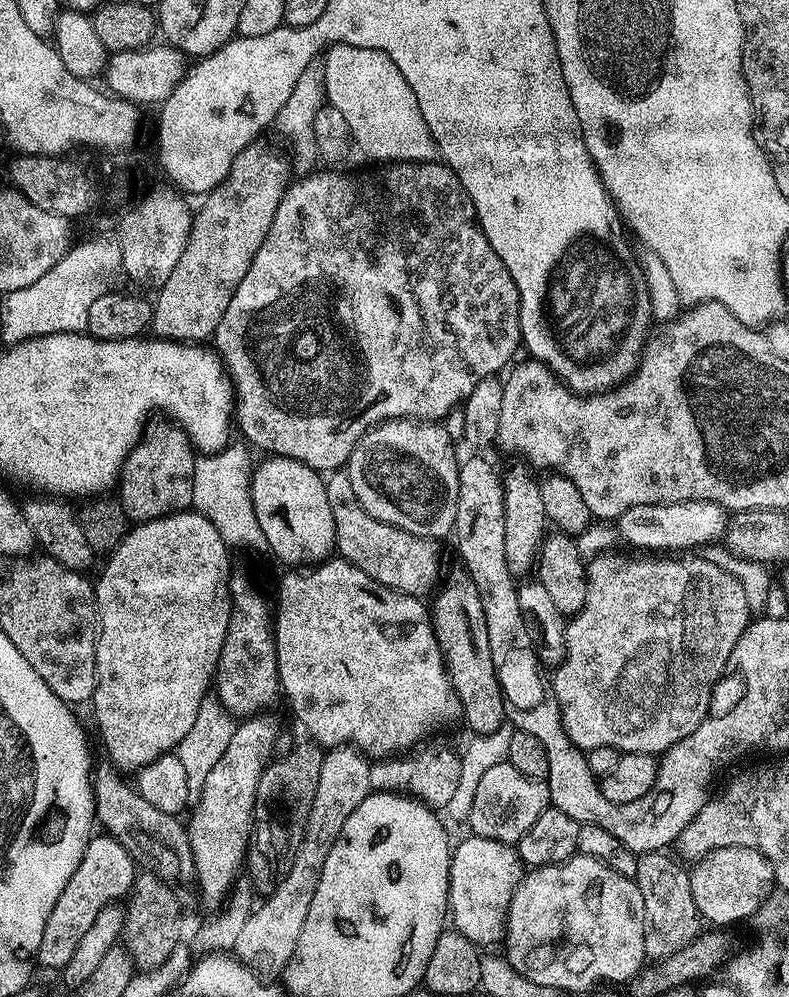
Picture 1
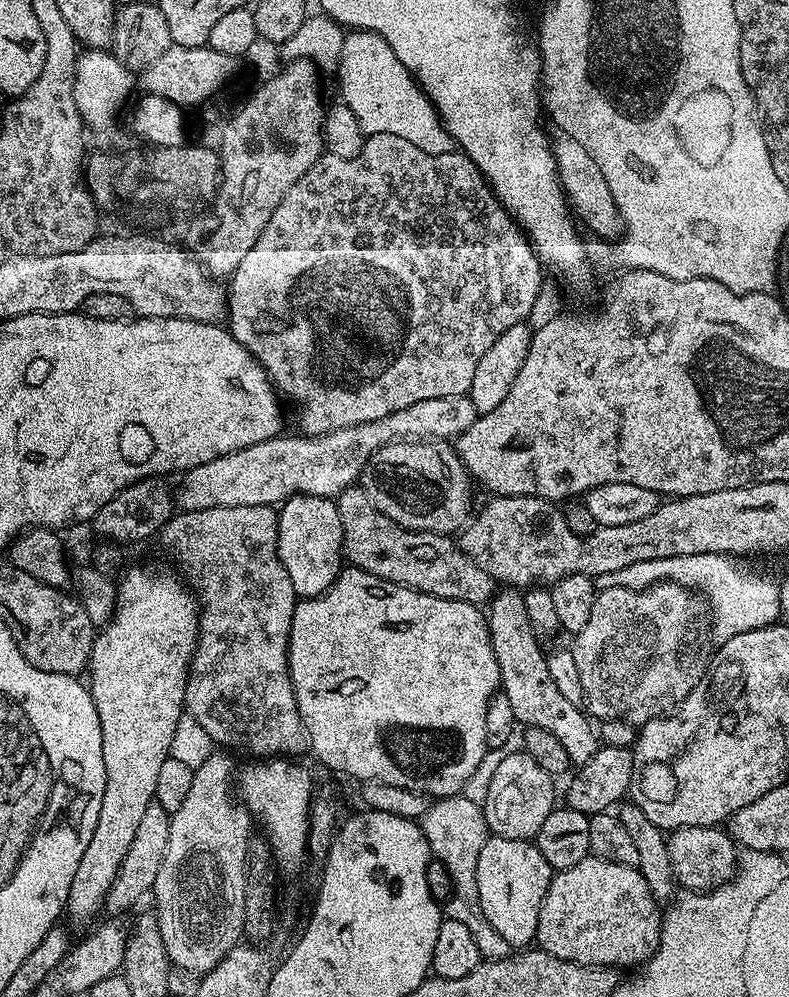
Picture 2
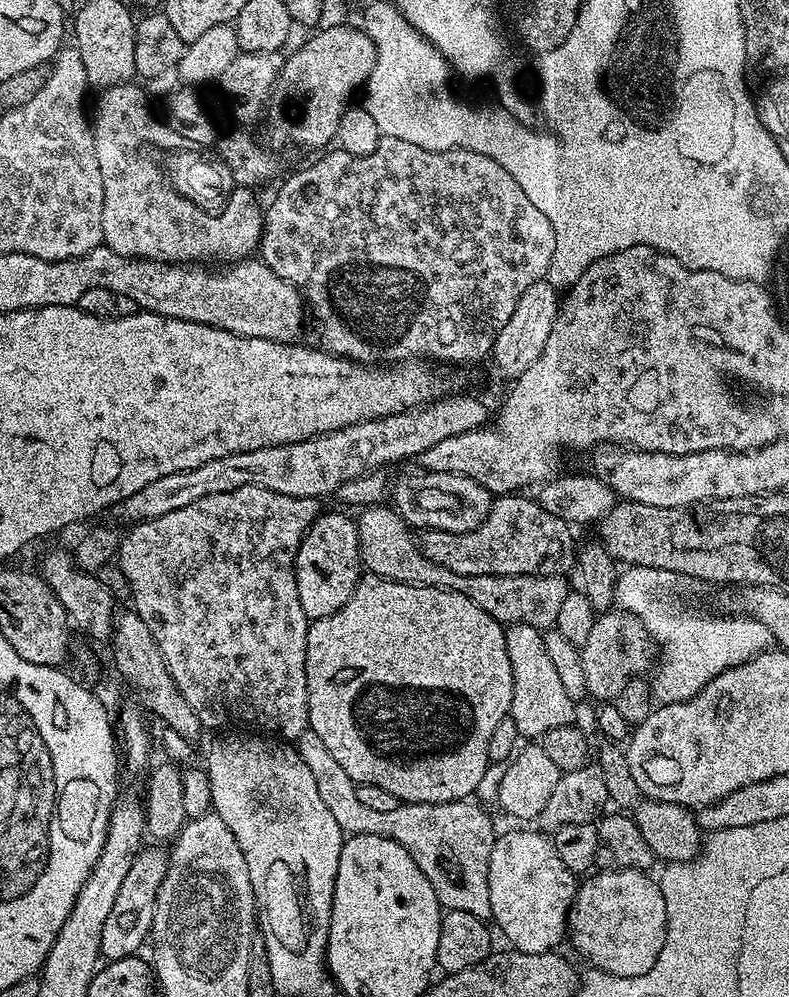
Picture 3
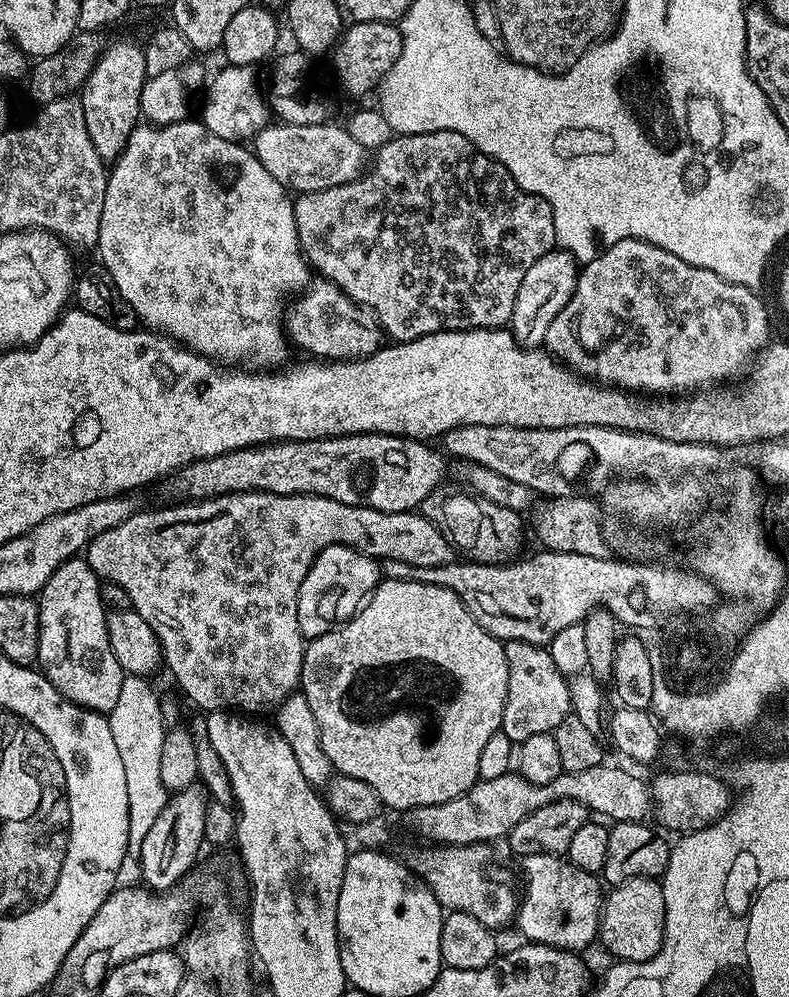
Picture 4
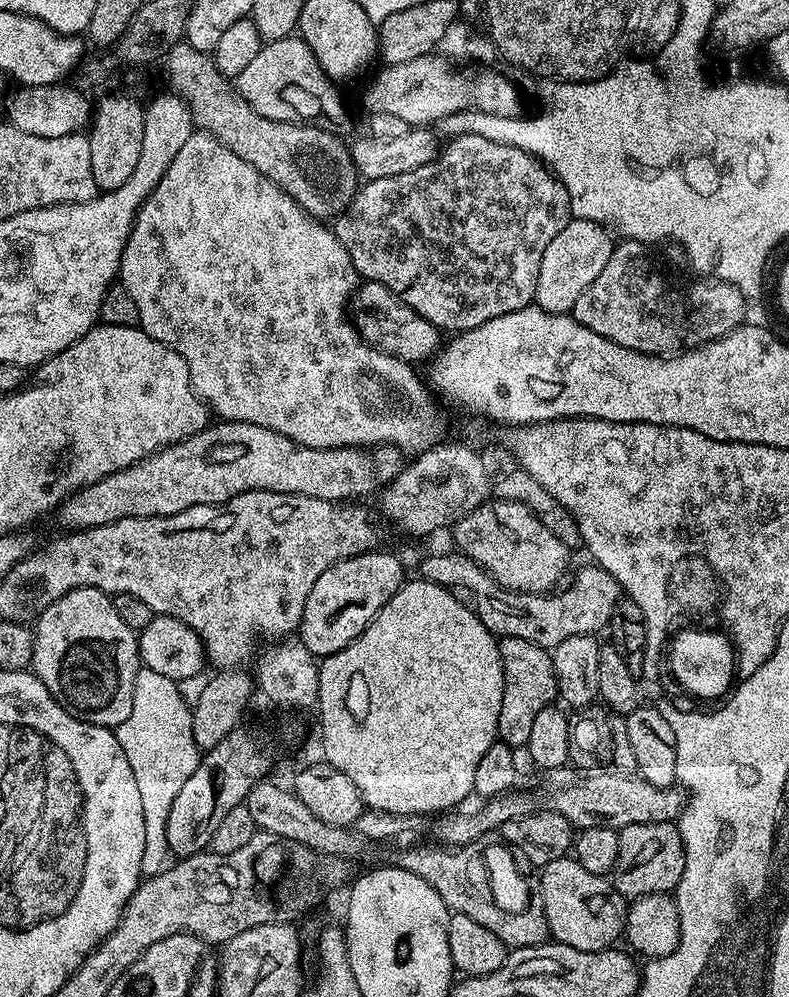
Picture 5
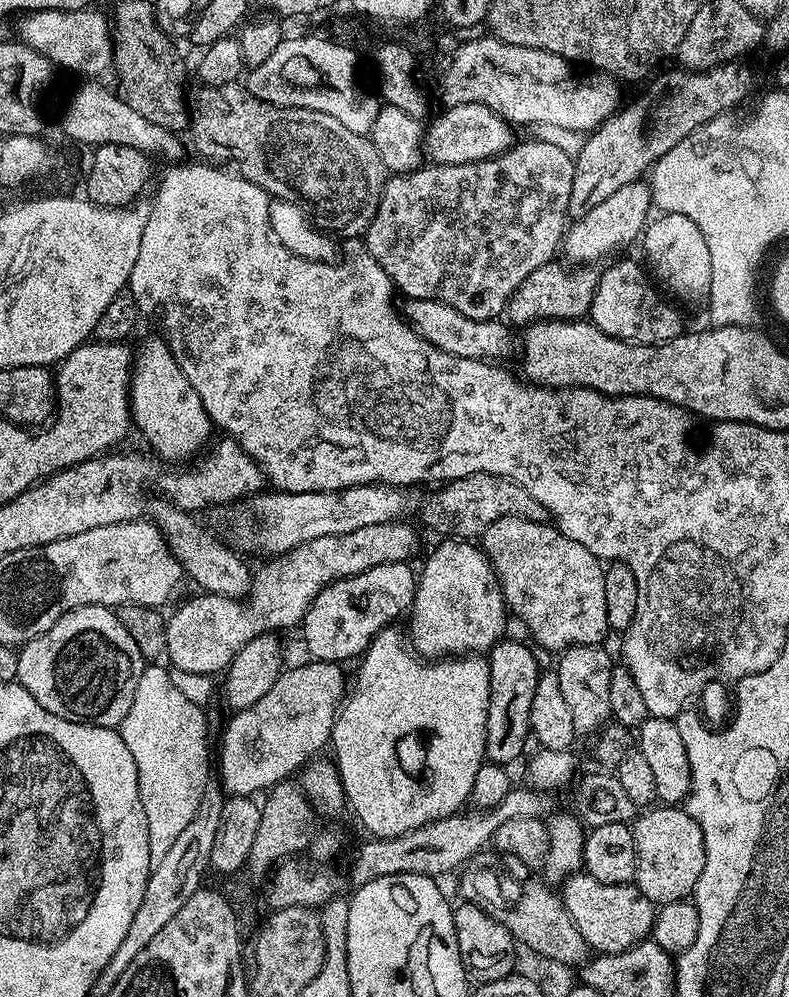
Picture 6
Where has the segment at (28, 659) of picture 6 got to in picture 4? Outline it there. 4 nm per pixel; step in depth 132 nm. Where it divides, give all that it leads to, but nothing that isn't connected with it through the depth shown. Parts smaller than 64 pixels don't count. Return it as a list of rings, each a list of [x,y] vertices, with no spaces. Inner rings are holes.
[[[84,558],[62,562],[62,566],[50,574],[50,582],[46,582],[38,594],[40,637],[36,658],[39,671],[66,699],[92,712],[107,714],[118,703],[126,673],[110,646],[108,612],[100,596],[101,583]]]

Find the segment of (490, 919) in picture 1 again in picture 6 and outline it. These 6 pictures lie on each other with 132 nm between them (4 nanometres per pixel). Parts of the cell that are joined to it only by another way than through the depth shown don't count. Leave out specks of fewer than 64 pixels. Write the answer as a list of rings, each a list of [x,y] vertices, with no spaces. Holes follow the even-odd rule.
[[[573,874],[563,881],[563,888],[564,908],[593,953],[625,952],[627,948],[633,948],[651,937],[657,905],[651,904],[635,883],[603,884],[587,874]]]

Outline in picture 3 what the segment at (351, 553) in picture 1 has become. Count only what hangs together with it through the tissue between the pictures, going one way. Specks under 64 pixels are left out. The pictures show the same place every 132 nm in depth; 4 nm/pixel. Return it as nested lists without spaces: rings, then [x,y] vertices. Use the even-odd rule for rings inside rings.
[[[391,506],[363,509],[355,521],[360,562],[371,575],[419,588],[449,588],[452,592],[461,592],[470,598],[470,602],[478,602],[478,606],[482,606],[482,610],[486,610],[486,614],[499,624],[525,624],[541,630],[551,629],[558,618],[558,610],[562,610],[562,602],[566,602],[568,597],[570,585],[564,581],[567,579],[563,575],[467,576],[454,574],[454,570],[446,570],[446,566],[438,566],[438,562],[430,562],[430,558],[420,552],[413,529]]]

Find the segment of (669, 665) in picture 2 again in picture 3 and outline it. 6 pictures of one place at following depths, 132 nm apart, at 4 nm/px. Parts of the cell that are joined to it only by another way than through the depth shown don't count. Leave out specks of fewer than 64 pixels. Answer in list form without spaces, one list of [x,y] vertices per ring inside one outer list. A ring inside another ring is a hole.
[[[609,610],[597,615],[594,626],[590,630],[590,638],[586,638],[586,642],[580,648],[580,657],[582,658],[582,668],[586,670],[587,695],[589,697],[597,696],[597,701],[600,702],[612,702],[622,690],[622,686],[626,686],[626,682],[644,674],[648,663],[650,663],[650,668],[654,660],[654,645],[639,616],[635,616],[632,612]]]

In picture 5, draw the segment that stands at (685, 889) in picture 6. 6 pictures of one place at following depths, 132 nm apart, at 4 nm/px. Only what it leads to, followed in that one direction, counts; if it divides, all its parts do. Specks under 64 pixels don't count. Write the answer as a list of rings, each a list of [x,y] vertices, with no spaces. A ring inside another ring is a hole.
[[[675,823],[635,824],[619,829],[619,834],[618,862],[610,873],[612,885],[618,890],[618,894],[622,894],[625,898],[635,898],[658,894],[659,892],[675,893],[678,882],[682,878],[682,870],[686,866],[684,839],[680,837],[679,827]]]

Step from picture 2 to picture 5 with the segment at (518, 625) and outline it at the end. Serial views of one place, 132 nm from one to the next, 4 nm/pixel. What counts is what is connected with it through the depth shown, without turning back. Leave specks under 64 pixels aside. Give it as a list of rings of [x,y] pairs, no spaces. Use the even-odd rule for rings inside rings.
[[[505,636],[499,641],[499,645],[502,670],[504,671],[504,685],[502,686],[502,710],[498,710],[498,736],[505,744],[524,746],[527,745],[530,738],[530,729],[534,726],[534,717],[537,716],[538,710],[553,707],[554,701],[557,699],[554,662],[549,649],[538,646],[534,642],[526,642],[526,638]]]

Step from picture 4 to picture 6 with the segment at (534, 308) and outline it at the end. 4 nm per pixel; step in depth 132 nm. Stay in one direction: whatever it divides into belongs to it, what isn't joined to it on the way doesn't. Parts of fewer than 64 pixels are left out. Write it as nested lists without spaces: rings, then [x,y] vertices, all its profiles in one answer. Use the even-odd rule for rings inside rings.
[[[645,181],[620,186],[605,201],[592,207],[586,215],[577,217],[565,229],[560,247],[567,258],[565,261],[574,266],[588,266],[632,240],[637,241],[649,221],[652,207],[652,191]]]

